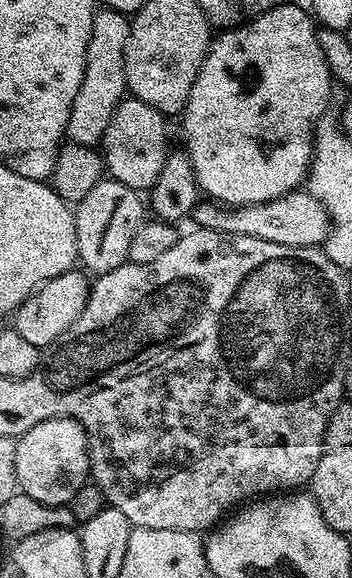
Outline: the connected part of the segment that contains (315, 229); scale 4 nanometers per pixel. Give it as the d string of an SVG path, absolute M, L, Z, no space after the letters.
M296 189L273 201L244 207L229 207L214 201L200 201L195 204L194 219L194 226L205 231L261 237L261 241L273 241L273 245L294 247L319 247L326 244L332 225L331 216L328 215L325 205L321 205L321 201L317 201L317 197L313 197L306 189Z

